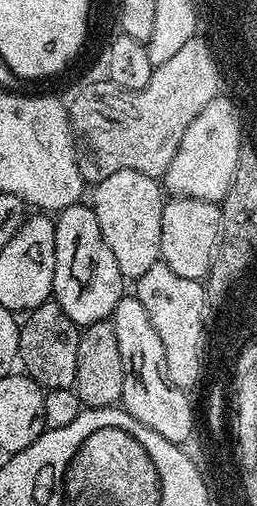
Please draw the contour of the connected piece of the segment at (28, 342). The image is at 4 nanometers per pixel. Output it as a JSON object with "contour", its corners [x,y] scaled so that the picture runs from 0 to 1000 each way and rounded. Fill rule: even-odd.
{"contour":[[[206,591],[171,595],[152,607],[113,613],[74,648],[82,660],[66,702],[93,735],[136,747],[179,773],[284,767],[315,660],[300,640],[257,623],[245,607],[230,607]]]}

